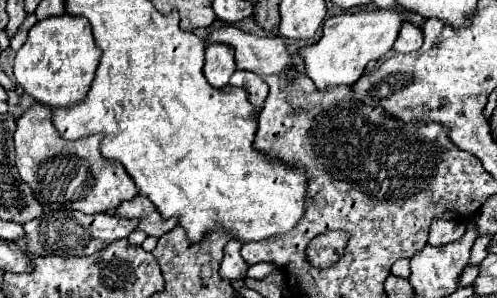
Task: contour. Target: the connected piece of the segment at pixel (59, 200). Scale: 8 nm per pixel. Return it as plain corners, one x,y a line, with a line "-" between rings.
34,104
16,122
16,168
46,210
80,210
86,214
114,212
122,202
132,200
138,188
122,164
106,160
100,154
100,142
102,136
88,136
74,142
64,140
50,120
50,108

